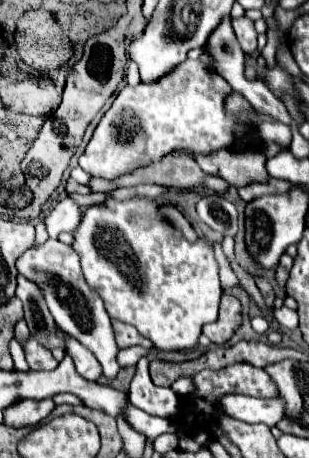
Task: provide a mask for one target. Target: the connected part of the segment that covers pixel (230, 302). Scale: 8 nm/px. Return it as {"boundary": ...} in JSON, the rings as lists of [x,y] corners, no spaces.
{"boundary":[[[228,293],[222,295],[220,299],[220,315],[214,323],[206,325],[202,333],[212,341],[212,343],[226,343],[234,331],[242,325],[242,315],[240,315],[240,301]]]}

